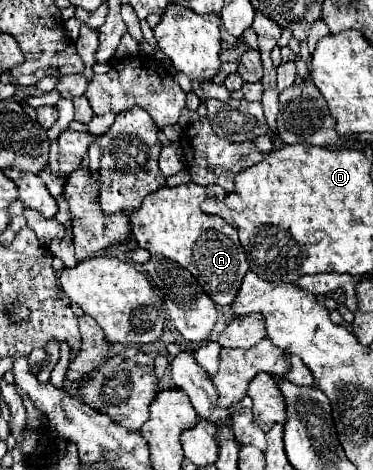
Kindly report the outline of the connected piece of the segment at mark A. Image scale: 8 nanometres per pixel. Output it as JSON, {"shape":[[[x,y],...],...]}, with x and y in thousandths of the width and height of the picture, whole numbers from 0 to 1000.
{"shape":[[[499,389],[466,402],[429,398],[424,406],[402,411],[402,419],[386,423],[381,440],[359,449],[359,457],[349,462],[349,483],[370,526],[402,534],[408,543],[434,543],[483,560],[525,589],[525,598],[547,615],[558,615],[563,606],[568,606],[563,619],[611,615],[601,621],[566,623],[568,638],[590,651],[617,649],[627,640],[638,606],[649,606],[649,594],[665,581],[665,555],[638,513],[638,491],[622,479],[611,479],[595,462],[552,457],[536,445],[536,432],[547,423],[558,419],[595,423],[601,415],[606,406],[595,406],[579,394],[542,398],[525,389]]]}

